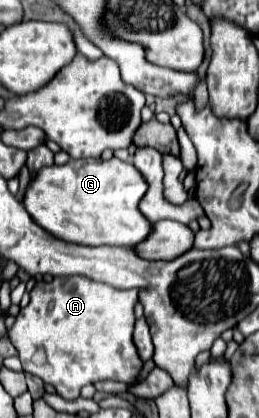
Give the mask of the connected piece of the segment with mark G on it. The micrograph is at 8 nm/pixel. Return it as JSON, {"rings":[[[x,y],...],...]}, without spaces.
{"rings":[[[119,158],[101,160],[69,160],[63,166],[41,168],[23,198],[27,214],[49,234],[65,242],[85,246],[135,246],[149,236],[151,224],[137,210],[137,202],[145,196],[147,184],[139,170]]]}

